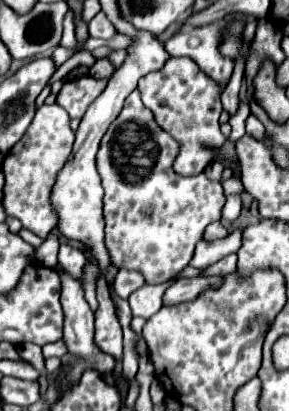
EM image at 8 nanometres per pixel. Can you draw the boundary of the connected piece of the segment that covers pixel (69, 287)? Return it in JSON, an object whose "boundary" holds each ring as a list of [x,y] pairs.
{"boundary":[[[58,270],[58,276],[60,276],[60,284],[62,284],[60,294],[62,294],[62,308],[64,308],[64,342],[68,346],[68,352],[78,356],[78,360],[74,360],[70,364],[64,364],[64,368],[70,370],[70,374],[68,374],[70,382],[76,382],[80,378],[80,372],[84,372],[88,368],[96,368],[102,374],[114,372],[116,360],[102,350],[98,350],[96,344],[94,344],[94,312],[90,310],[90,306],[84,298],[82,284],[78,280],[74,280],[68,272]]]}

